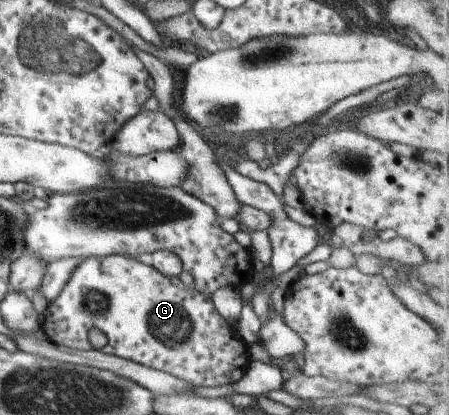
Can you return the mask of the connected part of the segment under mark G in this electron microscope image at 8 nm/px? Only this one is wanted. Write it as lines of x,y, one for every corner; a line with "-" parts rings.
111,254
81,260
69,274
61,291
48,302
43,312
41,331
50,342
72,350
91,350
87,333
97,329
107,342
100,349
104,354
167,372
190,386
219,387
235,383
248,369
250,360
245,343
236,331
231,331
213,307
212,299
188,287
179,287
151,266
144,265
133,256

